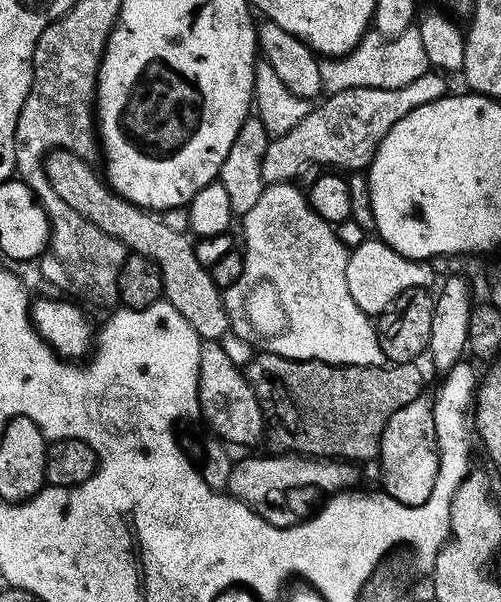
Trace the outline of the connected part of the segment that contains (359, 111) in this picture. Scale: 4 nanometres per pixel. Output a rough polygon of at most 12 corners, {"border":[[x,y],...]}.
{"border":[[428,70],[399,88],[329,93],[267,143],[266,184],[309,164],[369,169],[384,134],[447,95]]}

